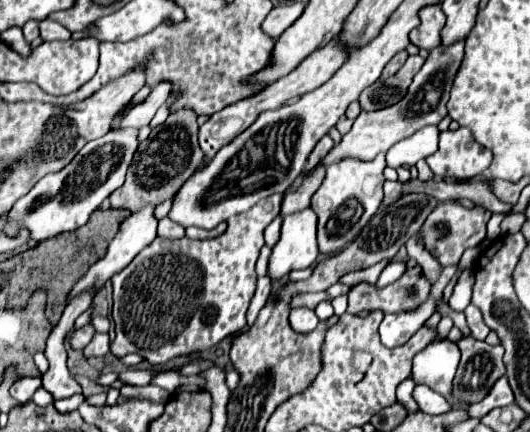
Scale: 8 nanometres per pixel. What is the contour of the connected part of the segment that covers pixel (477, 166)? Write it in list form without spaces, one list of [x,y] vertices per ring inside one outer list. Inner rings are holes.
[[[457,128],[455,132],[445,130],[439,134],[439,150],[427,158],[427,164],[431,166],[431,170],[437,176],[453,178],[453,180],[471,180],[471,178],[483,174],[489,168],[491,160],[493,160],[491,152],[487,148],[483,148],[481,144],[477,144],[467,128]]]

